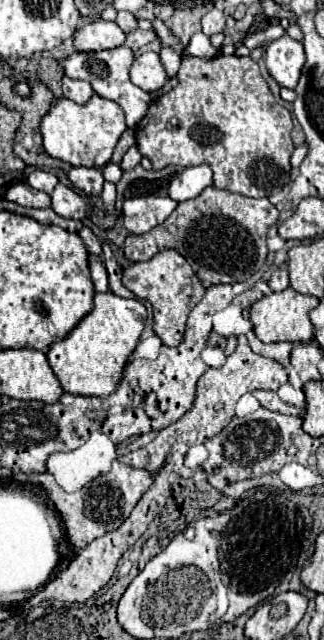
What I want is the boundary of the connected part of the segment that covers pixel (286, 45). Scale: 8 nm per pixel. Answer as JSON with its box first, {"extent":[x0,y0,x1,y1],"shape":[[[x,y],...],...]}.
{"extent":[265,34,305,88],"shape":[[[283,34],[273,40],[265,50],[265,62],[269,74],[285,88],[295,88],[301,76],[301,68],[305,64],[303,44]]]}

